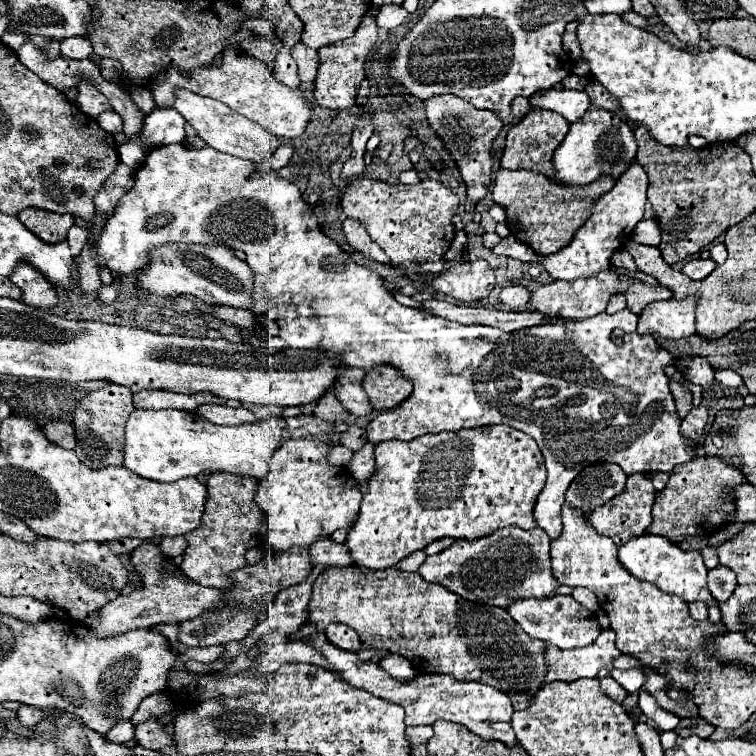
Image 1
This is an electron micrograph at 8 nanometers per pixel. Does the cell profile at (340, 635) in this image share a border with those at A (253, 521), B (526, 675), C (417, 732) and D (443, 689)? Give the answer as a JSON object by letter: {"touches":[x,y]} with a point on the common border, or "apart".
{"A":"apart","B":{"touches":[349,627]},"C":"apart","D":{"touches":[336,645]}}

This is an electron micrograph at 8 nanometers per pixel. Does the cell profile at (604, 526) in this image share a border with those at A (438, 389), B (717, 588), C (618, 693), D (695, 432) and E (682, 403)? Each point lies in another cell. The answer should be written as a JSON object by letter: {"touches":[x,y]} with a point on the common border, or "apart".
{"A":{"touches":[639,472]},"B":"apart","C":"apart","D":"apart","E":"apart"}

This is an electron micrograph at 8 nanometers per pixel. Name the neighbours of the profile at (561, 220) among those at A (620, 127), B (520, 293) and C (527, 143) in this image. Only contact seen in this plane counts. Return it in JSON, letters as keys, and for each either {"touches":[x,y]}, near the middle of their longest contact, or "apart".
{"A":{"touches":[586,183]},"B":"apart","C":{"touches":[528,170]}}

